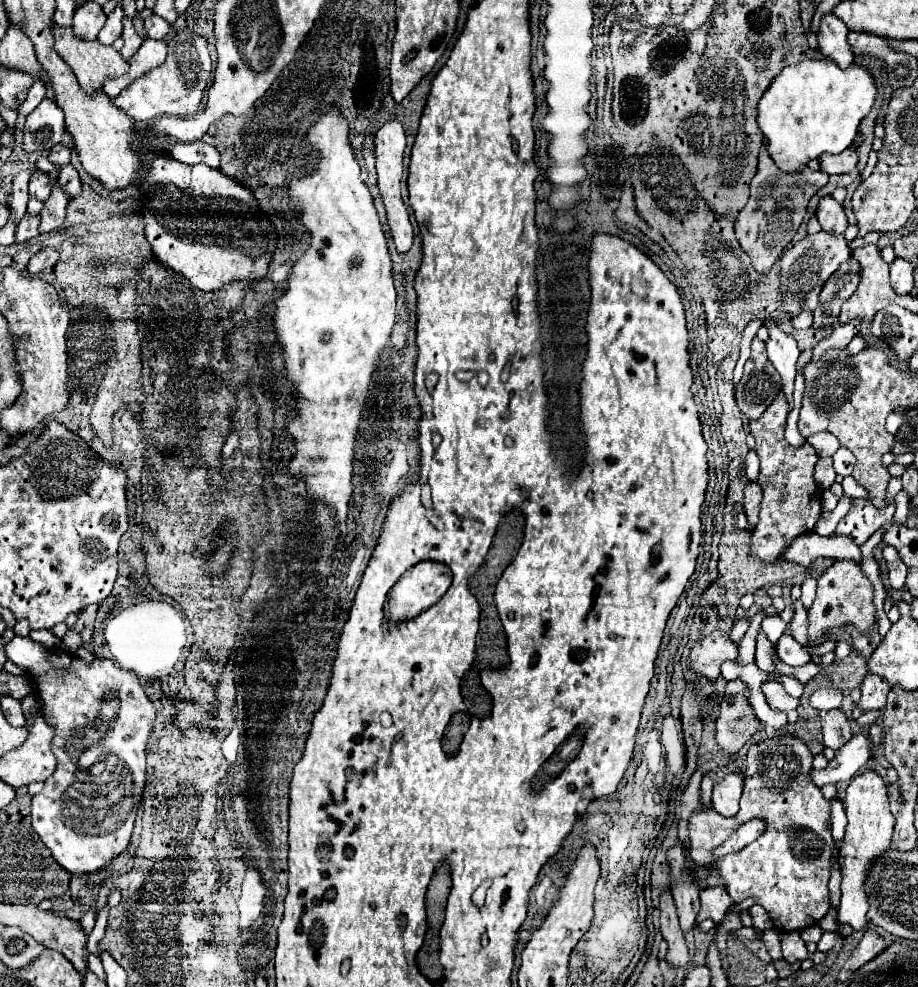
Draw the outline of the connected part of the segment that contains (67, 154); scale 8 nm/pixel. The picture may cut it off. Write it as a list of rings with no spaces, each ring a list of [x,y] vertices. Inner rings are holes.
[[[55,145],[55,147],[49,151],[47,157],[49,157],[51,163],[65,165],[65,163],[71,161],[71,151],[69,151],[69,147],[65,147],[65,145]]]

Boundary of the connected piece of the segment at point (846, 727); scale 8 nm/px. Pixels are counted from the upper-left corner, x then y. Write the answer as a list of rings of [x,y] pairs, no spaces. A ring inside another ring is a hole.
[[[841,709],[819,711],[819,719],[821,719],[821,727],[823,727],[823,743],[825,743],[825,747],[839,749],[853,735],[849,719]]]

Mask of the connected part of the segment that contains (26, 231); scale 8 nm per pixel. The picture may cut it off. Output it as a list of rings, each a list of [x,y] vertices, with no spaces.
[[[25,213],[19,227],[17,227],[17,243],[25,243],[25,241],[37,237],[39,235],[39,223],[41,223],[41,215]]]

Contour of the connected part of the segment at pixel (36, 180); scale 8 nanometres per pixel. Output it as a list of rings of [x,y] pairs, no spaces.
[[[37,171],[33,175],[33,181],[29,183],[29,197],[35,197],[39,201],[47,201],[49,199],[49,175],[43,171]]]

